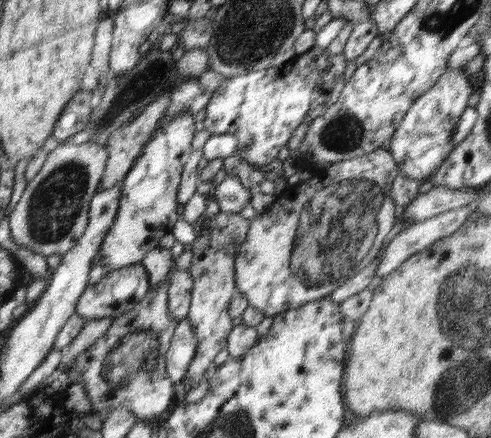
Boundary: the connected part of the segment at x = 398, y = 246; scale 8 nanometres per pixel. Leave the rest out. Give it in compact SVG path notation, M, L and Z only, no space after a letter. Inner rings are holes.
M472 206L458 207L422 222L411 224L390 241L383 252L376 274L381 277L386 276L410 255L424 250L424 247L436 240L448 238L461 227L461 224L473 211Z

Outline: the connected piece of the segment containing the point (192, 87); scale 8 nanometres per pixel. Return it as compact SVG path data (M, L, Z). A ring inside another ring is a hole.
M197 78L185 80L183 83L179 83L169 96L168 106L165 108L160 122L164 123L164 121L176 117L176 114L186 111L196 115L200 110L204 110L210 99L211 94L200 88Z

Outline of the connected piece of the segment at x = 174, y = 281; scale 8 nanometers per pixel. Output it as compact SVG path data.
M189 269L173 272L167 290L167 311L170 318L176 322L187 318L189 306L191 303L191 292L193 287L193 278Z

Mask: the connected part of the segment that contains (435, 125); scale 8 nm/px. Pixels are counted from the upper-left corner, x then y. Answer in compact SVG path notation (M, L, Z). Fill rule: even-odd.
M464 67L446 68L432 89L412 104L387 143L400 176L420 182L431 180L435 170L452 150L453 134L458 128L460 116L468 108L468 101L473 92L472 83L464 73Z

